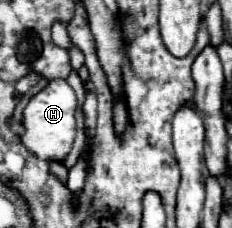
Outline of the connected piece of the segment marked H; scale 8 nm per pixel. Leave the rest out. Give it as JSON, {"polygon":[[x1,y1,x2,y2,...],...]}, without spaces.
{"polygon":[[51,80,47,88,43,88,37,96,33,96,23,112,23,132,21,140,25,148,41,158,41,160,65,160,69,154,73,140,75,140,75,108,77,98,73,88,67,84,67,80]]}

